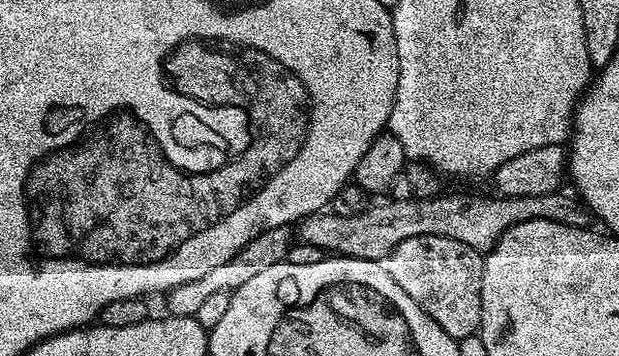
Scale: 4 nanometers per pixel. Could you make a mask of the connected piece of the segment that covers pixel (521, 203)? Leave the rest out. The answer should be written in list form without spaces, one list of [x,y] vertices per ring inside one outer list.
[[[445,191],[433,198],[412,201],[381,199],[378,205],[377,202],[370,204],[359,215],[335,215],[332,211],[312,213],[300,222],[299,241],[302,245],[324,249],[329,255],[384,262],[389,253],[403,243],[403,239],[415,239],[419,235],[459,239],[459,243],[467,243],[467,247],[475,247],[475,251],[484,255],[495,247],[497,240],[508,229],[531,219],[551,219],[555,223],[580,229],[590,228],[591,225],[589,210],[576,196],[568,197],[565,191],[530,197],[492,196],[472,197],[469,193]]]

